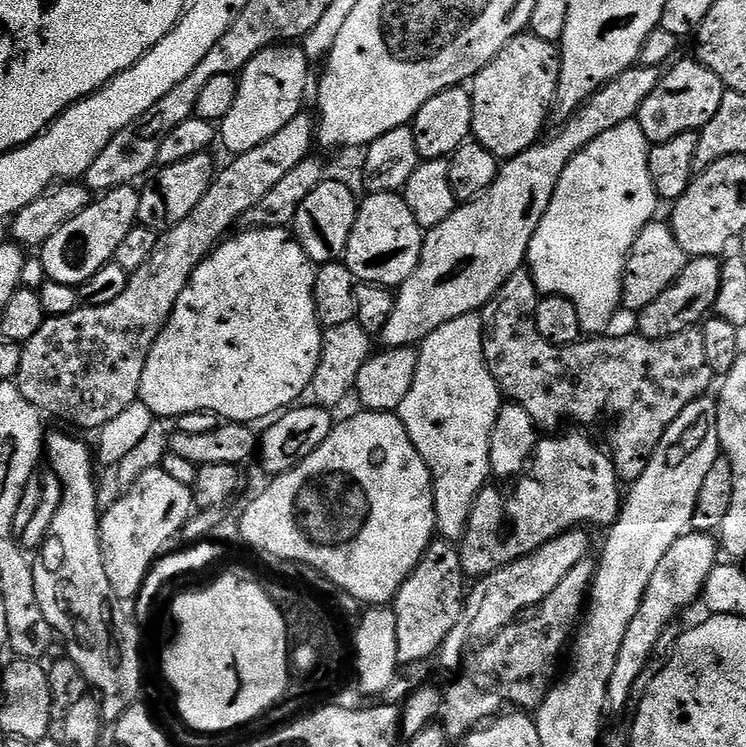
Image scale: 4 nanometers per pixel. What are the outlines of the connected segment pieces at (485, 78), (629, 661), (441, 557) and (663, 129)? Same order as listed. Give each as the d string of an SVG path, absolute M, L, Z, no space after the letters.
M521 34L470 81L472 136L501 161L522 154L541 139L540 131L553 111L560 81L560 50L556 44L531 34Z
M688 532L674 542L673 546L662 556L661 562L654 570L650 583L639 604L638 613L634 614L626 635L622 640L622 647L618 652L618 662L608 683L608 706L620 710L631 701L633 684L640 676L665 630L674 622L674 618L681 617L685 609L693 607L703 595L704 584L718 564L720 547L717 539L710 534Z
M434 540L392 603L397 623L398 660L402 666L439 653L450 630L460 621L466 596L464 583L459 551L447 541Z
M677 59L665 71L662 82L654 86L654 94L650 94L646 102L642 102L638 119L642 126L642 134L646 134L646 138L652 144L661 144L683 132L702 129L710 122L710 118L714 118L714 114L718 114L718 106L726 91L724 84L718 78L718 74L701 64L699 59L691 59Z

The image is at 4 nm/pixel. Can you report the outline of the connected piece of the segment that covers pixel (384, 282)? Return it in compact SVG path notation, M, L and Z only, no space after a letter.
M373 192L359 201L354 230L350 230L348 245L342 262L361 284L379 284L389 290L400 285L414 274L424 245L425 229L418 226L410 206L403 195L394 192Z

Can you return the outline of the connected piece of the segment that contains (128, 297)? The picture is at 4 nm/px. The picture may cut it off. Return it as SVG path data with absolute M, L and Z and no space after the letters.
M301 110L278 134L266 138L254 150L233 155L232 160L224 169L217 171L212 177L212 184L202 194L202 202L178 222L178 226L169 228L157 239L156 249L141 268L135 269L128 277L128 288L122 290L122 295L114 298L106 306L86 308L77 306L70 313L61 316L48 316L41 328L21 347L21 366L14 383L18 394L30 402L30 406L37 408L45 417L53 416L56 420L65 420L76 428L104 428L112 422L118 414L131 404L137 403L142 382L142 370L146 370L146 358L166 325L182 290L192 281L194 270L203 260L233 231L235 224L254 206L258 206L261 198L275 186L275 184L290 174L294 166L309 159L308 152L316 140L317 121L308 113Z

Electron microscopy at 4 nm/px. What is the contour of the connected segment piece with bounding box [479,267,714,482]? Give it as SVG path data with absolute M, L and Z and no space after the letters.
M522 267L510 274L498 294L494 294L491 302L479 313L479 318L484 323L484 361L500 388L501 397L522 406L522 410L530 414L540 430L559 429L556 427L566 416L572 418L576 423L573 425L576 426L600 424L603 420L612 424L607 447L610 449L617 477L624 482L635 482L642 470L646 470L648 461L656 453L660 439L666 434L674 418L678 418L678 414L682 414L686 406L705 395L712 380L714 381L714 373L706 362L706 350L702 347L700 328L687 328L682 334L665 340L651 340L639 334L608 334L603 338L581 339L575 346L557 346L538 334L534 319L534 301L537 296L538 289L532 280L531 271Z

